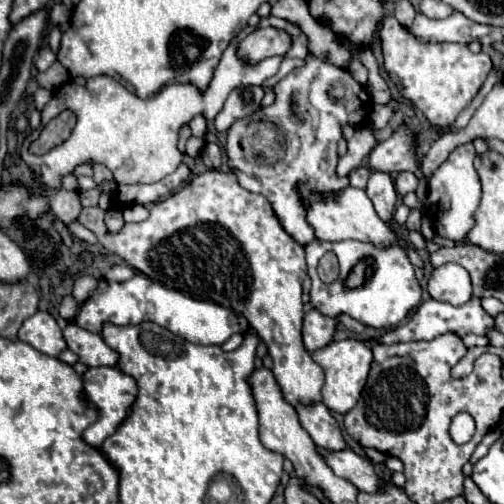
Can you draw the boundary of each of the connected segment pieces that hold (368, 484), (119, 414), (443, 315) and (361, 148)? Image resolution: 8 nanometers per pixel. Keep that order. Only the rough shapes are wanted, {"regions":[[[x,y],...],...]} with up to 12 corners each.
{"regions":[[[317,446],[327,466],[357,490],[375,492],[383,478],[353,450]],[[111,366],[87,368],[81,398],[97,420],[81,434],[101,448],[137,396],[131,376]],[[479,298],[461,306],[423,302],[377,344],[433,340],[453,332],[485,336],[493,318]],[[361,128],[347,140],[339,158],[339,176],[359,168],[377,144],[371,128]]]}

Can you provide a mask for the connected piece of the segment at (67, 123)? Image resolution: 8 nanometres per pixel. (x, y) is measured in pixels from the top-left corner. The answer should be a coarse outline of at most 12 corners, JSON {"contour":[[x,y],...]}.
{"contour":[[61,112],[31,144],[45,154],[63,144],[75,126],[73,112]]}

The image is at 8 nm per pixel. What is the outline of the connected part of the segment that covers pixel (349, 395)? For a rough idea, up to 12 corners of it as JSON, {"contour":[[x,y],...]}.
{"contour":[[333,340],[311,356],[325,372],[323,404],[349,412],[367,382],[371,348]]}

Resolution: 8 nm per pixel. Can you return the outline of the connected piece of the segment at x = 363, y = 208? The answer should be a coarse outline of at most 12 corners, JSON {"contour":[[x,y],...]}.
{"contour":[[365,190],[301,198],[317,240],[395,244]]}

